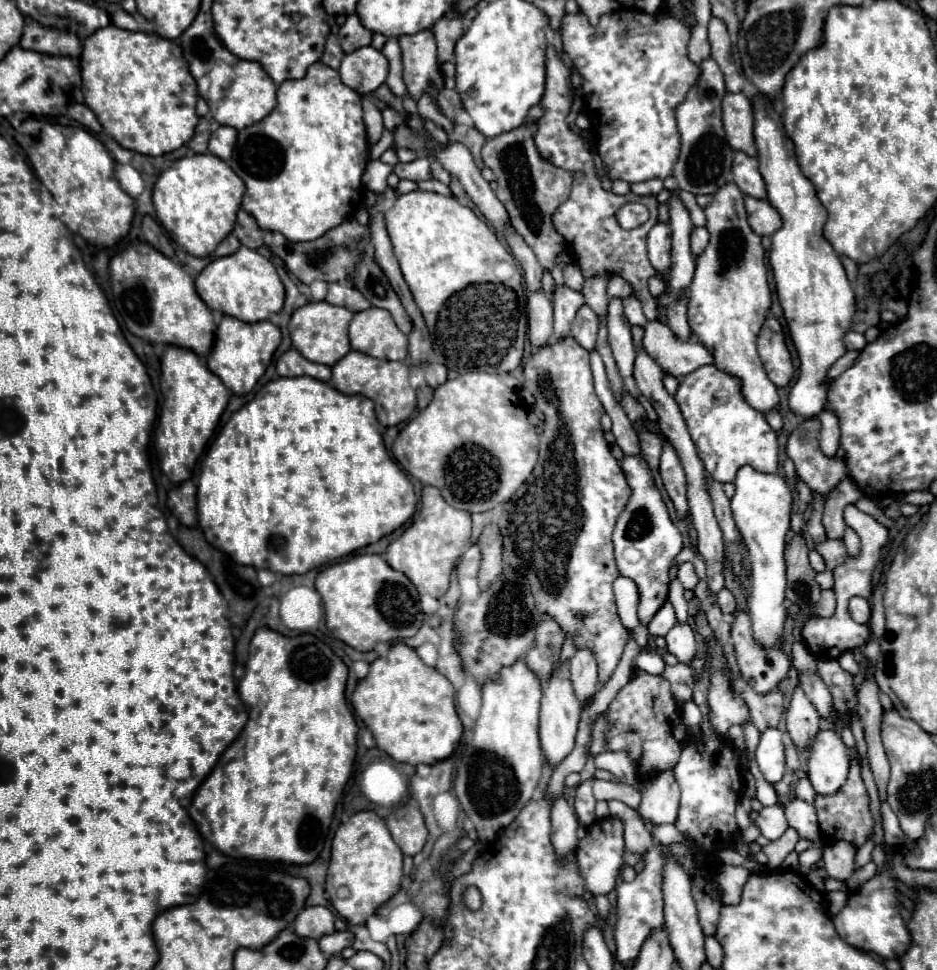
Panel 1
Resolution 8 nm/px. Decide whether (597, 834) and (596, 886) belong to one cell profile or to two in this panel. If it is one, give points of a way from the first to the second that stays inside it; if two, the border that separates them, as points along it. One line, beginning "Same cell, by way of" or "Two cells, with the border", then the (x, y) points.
Same cell, by way of (609, 860)

